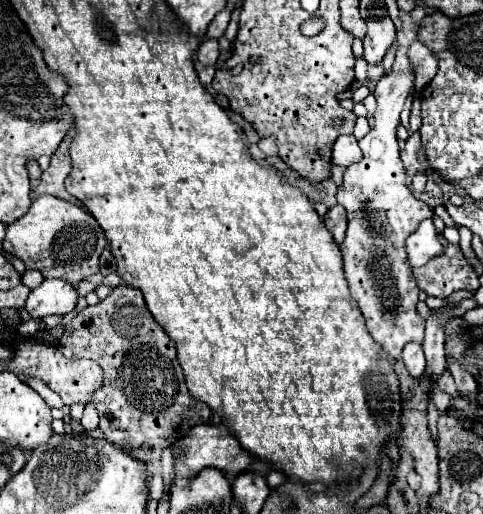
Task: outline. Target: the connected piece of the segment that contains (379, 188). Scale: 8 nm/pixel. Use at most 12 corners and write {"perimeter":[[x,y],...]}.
{"perimeter":[[414,70],[376,84],[364,158],[336,194],[368,332],[394,360],[422,342],[404,240],[434,210],[396,140]]}

